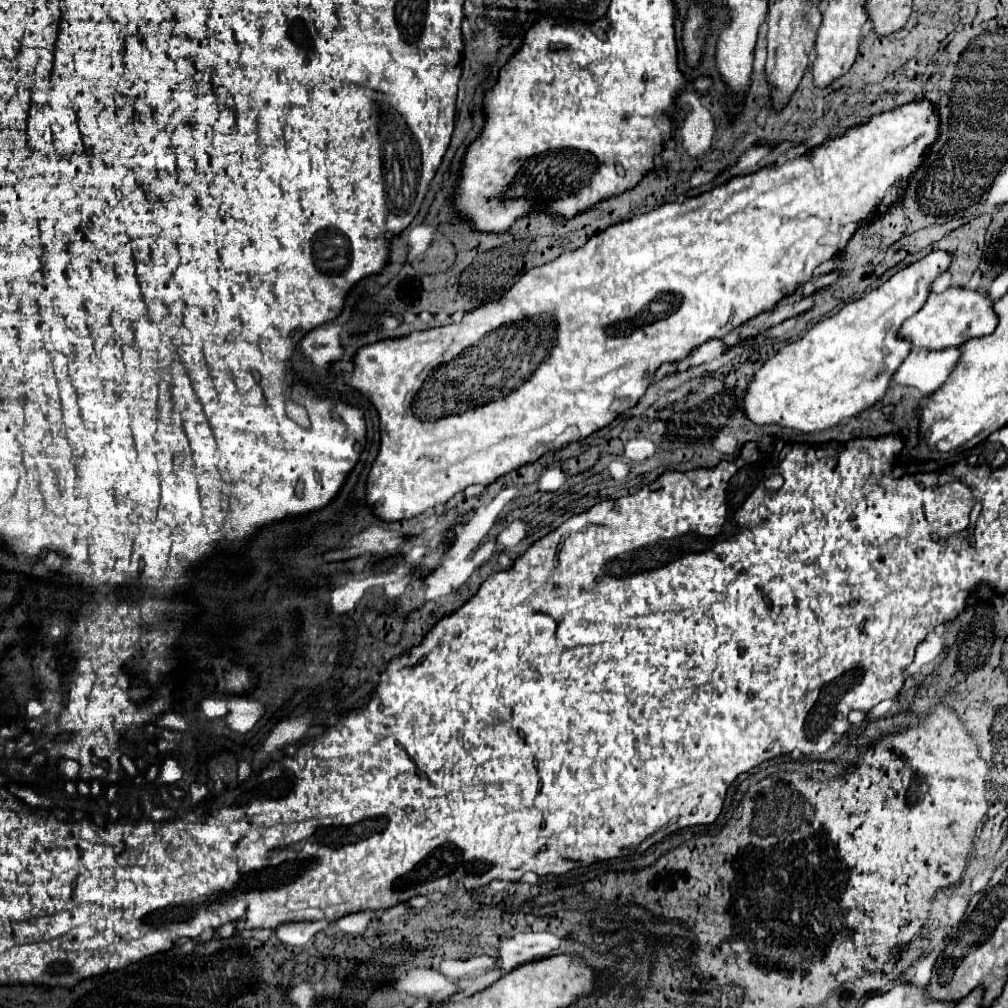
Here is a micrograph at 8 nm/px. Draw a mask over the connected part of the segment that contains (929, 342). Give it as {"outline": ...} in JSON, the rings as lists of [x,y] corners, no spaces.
{"outline":[[[951,287],[939,295],[929,295],[921,311],[909,317],[901,329],[899,337],[907,339],[913,347],[927,351],[939,351],[947,347],[959,347],[973,337],[991,335],[997,327],[997,315],[993,315],[993,303],[987,295],[977,291],[967,291],[961,287]]]}

